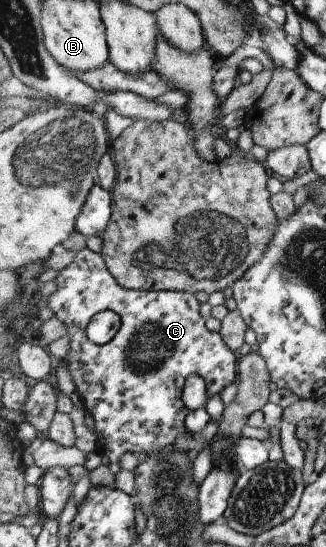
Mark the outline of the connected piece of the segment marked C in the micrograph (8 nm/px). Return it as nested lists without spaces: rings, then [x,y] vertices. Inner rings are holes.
[[[89,247],[78,252],[74,261],[54,280],[57,290],[47,299],[52,309],[69,327],[72,351],[62,360],[72,372],[76,387],[82,396],[84,409],[95,421],[98,451],[110,469],[117,474],[121,459],[127,453],[150,454],[164,449],[186,431],[184,417],[189,407],[182,401],[182,391],[190,375],[201,375],[208,384],[209,399],[237,381],[239,356],[224,339],[222,333],[208,331],[206,321],[200,315],[200,301],[192,292],[176,290],[133,290],[120,285],[110,273],[107,261],[101,253]],[[112,310],[120,315],[122,325],[118,335],[107,344],[97,344],[88,335],[89,323],[98,313]]]

